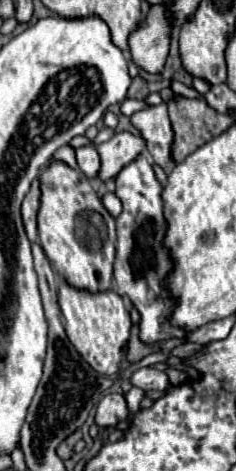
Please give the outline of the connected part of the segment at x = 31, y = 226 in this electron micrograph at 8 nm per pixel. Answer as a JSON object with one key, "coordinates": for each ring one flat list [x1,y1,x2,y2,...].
{"coordinates":[[34,180,28,194,24,196,24,202,22,202,22,222,24,222,24,228,26,228,30,242,38,240,38,234,36,234,38,206,40,206,40,182]]}

